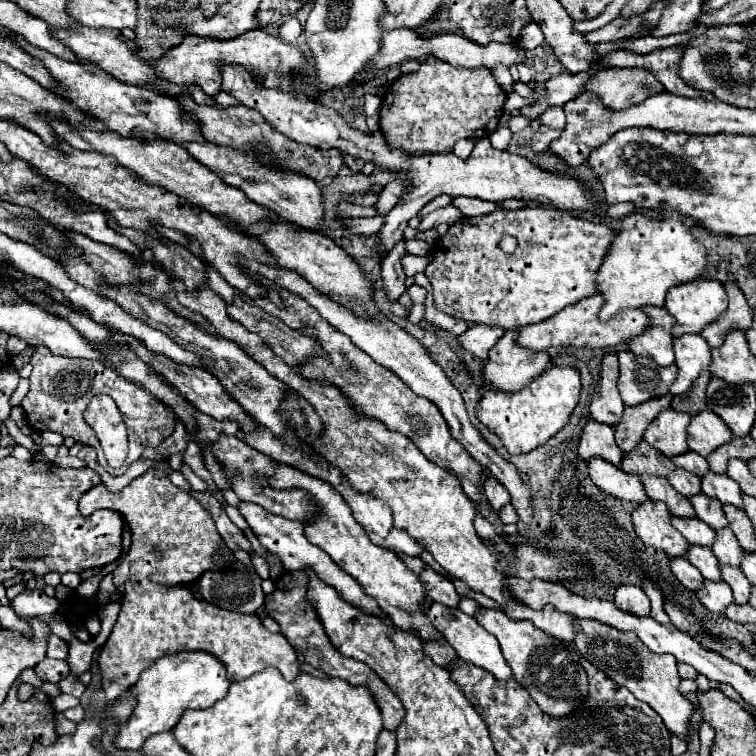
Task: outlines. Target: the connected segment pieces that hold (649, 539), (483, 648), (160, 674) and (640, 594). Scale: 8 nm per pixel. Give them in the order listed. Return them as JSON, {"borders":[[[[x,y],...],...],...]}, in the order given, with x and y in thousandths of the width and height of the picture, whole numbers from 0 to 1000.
{"borders":[[[[856,664],[837,675],[837,693],[843,709],[885,738],[903,738],[911,728],[911,717],[888,693],[888,680],[877,664]]],[[[567,796],[567,820],[573,820],[573,828],[578,828],[578,833],[583,833],[583,839],[589,839],[589,847],[602,857],[607,870],[649,889],[663,902],[673,902],[679,897],[676,884],[660,860],[657,844],[652,839],[647,839],[626,815],[615,815],[607,804],[591,804],[586,799]]],[[[231,862],[210,870],[192,892],[187,892],[184,902],[176,907],[176,918],[181,921],[181,934],[165,960],[157,963],[155,987],[163,992],[184,992],[192,979],[208,968],[229,966],[237,955],[239,944],[250,937],[276,937],[287,926],[300,921],[306,899],[298,889],[295,876],[274,862]]],[[[840,772],[819,775],[813,783],[813,799],[821,807],[840,812],[840,815],[858,815],[858,810],[861,810],[861,799],[858,799],[856,786],[851,783],[848,775],[840,775]]]]}

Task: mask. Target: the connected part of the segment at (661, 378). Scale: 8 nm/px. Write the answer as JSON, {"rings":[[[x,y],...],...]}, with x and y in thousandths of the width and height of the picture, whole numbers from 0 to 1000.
{"rings":[[[819,466],[816,471],[819,471],[819,489],[821,489],[821,495],[819,495],[819,521],[821,521],[821,526],[829,537],[843,537],[843,534],[851,534],[861,526],[885,521],[885,511],[896,500],[896,484],[893,481],[885,484],[885,487],[874,487],[861,474],[843,474],[835,466]]]}

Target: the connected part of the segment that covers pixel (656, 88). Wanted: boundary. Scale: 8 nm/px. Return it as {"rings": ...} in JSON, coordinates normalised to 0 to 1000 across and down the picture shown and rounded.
{"rings":[[[803,90],[803,93],[795,93],[787,101],[782,101],[774,119],[782,119],[784,124],[790,124],[803,143],[827,146],[832,140],[848,138],[858,127],[880,122],[880,114],[856,90]]]}

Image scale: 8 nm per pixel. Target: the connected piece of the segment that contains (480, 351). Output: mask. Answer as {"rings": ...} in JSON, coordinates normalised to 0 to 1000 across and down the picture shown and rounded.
{"rings":[[[626,429],[615,442],[607,444],[610,458],[623,466],[626,471],[644,476],[647,463],[657,455],[657,450],[665,444],[665,434],[647,431],[647,429]]]}

